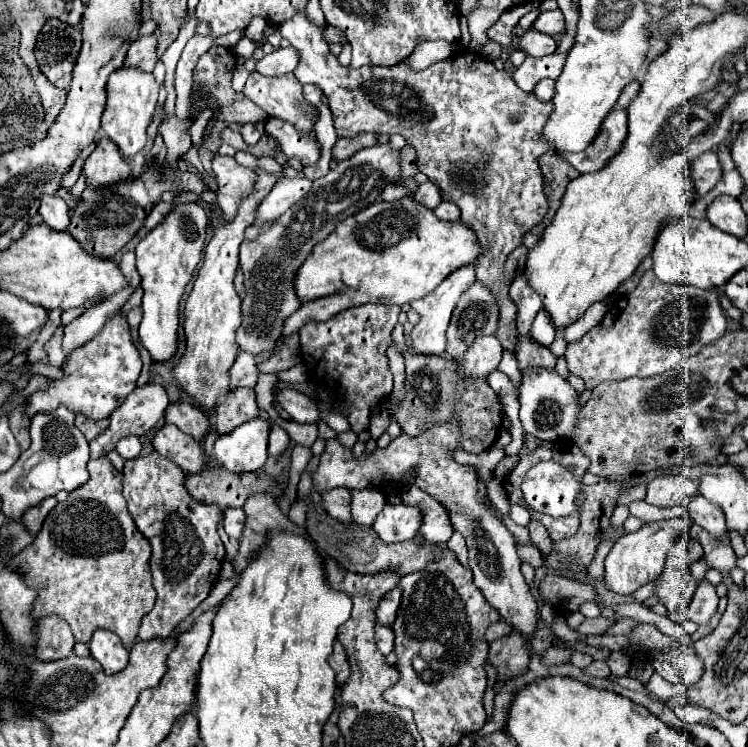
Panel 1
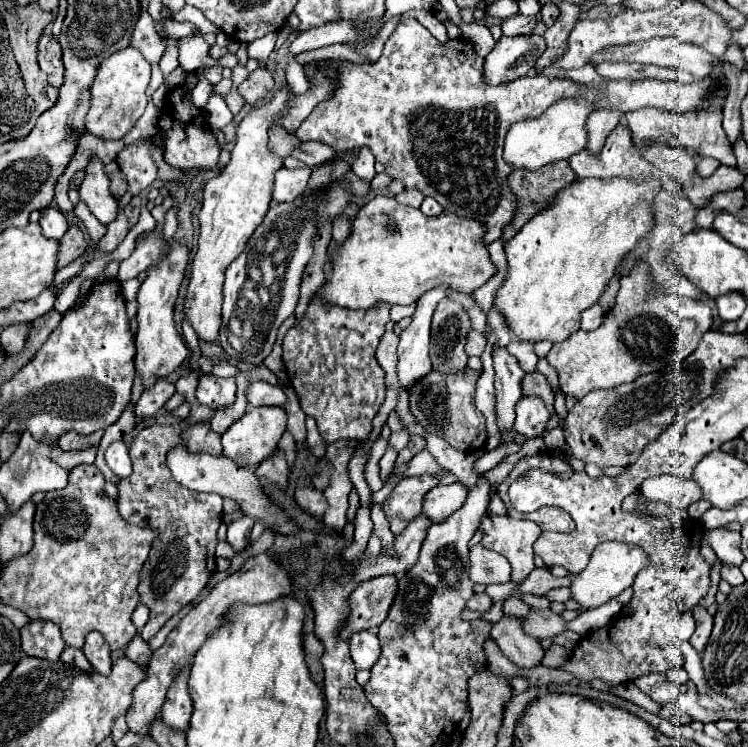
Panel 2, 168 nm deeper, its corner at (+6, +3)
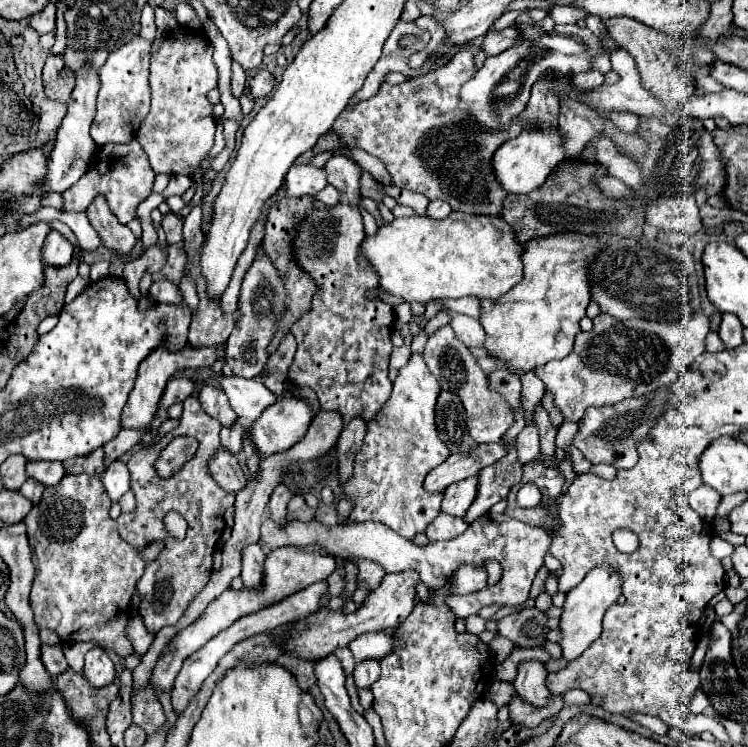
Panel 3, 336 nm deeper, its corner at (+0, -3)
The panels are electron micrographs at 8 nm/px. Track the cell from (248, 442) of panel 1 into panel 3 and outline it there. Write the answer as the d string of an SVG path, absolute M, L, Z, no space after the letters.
M279 398L277 404L271 404L259 420L249 428L249 438L261 458L289 450L297 444L309 424L313 412L303 398Z

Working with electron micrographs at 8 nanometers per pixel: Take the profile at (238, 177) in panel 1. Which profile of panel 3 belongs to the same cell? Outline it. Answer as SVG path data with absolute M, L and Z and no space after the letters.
M175 28L169 32L167 40L163 42L161 50L151 56L151 112L141 122L141 128L137 130L137 140L141 142L143 150L149 156L151 168L159 174L183 174L183 176L195 176L199 164L207 158L207 154L213 148L215 142L215 120L213 120L213 106L207 100L207 92L217 88L217 68L213 64L213 44L201 34L187 28Z

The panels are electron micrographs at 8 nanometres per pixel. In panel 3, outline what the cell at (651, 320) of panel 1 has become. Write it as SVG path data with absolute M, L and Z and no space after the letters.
M695 312L695 314L691 314L689 318L685 318L685 320L681 320L681 322L651 322L651 320L625 320L625 322L621 322L621 320L617 320L617 318L609 316L609 314L599 314L599 316L593 320L593 324L595 324L595 328L593 328L591 332L579 332L579 334L577 334L575 348L573 348L573 352L571 352L569 356L561 358L561 360L549 360L547 364L535 368L535 374L545 382L545 390L553 392L555 404L557 404L557 408L563 412L565 420L573 420L573 422L579 422L589 406L607 406L607 404L621 402L623 398L629 398L629 396L643 396L643 394L653 392L653 390L661 388L661 386L671 386L671 384L677 380L679 374L687 372L687 370L693 366L693 362L697 360L697 356L705 354L705 338L707 338L707 334L709 334L709 318L707 318L703 312Z

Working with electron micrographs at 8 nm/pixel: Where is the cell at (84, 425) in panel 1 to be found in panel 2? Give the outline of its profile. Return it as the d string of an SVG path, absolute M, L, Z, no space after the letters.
M103 430L93 432L93 434L87 434L87 436L69 432L69 434L63 434L63 436L59 438L59 448L61 448L61 450L83 450L83 448L93 448L93 446L99 446L101 436L103 436Z

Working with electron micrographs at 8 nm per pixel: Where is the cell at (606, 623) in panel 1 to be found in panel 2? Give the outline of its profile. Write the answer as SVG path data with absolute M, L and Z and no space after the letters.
M529 610L527 616L521 618L521 626L525 634L543 640L543 638L553 638L565 630L565 620L551 612L551 610Z

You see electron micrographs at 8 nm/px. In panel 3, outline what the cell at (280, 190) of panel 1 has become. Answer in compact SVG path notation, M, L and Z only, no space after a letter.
M311 164L305 166L293 166L287 172L285 178L287 184L287 196L289 198L303 198L303 196L315 196L327 186L323 168L315 168Z

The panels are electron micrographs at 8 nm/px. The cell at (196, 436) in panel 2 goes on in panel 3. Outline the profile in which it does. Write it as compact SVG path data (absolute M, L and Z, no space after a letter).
M219 448L215 452L215 456L207 462L207 468L209 468L209 474L215 478L215 482L231 494L239 492L247 484L245 474L239 466L239 456L225 448Z

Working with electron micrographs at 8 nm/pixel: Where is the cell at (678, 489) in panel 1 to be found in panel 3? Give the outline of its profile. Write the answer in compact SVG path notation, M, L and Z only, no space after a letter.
M701 484L695 492L691 492L689 494L689 498L687 498L687 502L689 502L689 506L703 518L703 520L713 520L715 518L715 510L717 510L717 506L719 506L719 500L721 500L721 496L717 494L717 492L713 492L713 488L709 488L709 486L705 486L705 484Z

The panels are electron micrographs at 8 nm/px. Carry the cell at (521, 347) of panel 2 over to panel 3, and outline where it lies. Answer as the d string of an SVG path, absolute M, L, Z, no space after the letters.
M523 372L521 374L521 382L523 382L523 392L521 396L525 396L525 406L529 408L529 422L533 422L533 404L539 404L543 394L545 394L545 384L537 378L537 374L531 372Z

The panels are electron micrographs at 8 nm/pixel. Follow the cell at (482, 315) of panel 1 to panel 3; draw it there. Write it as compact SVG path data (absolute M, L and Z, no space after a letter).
M449 324L429 336L423 356L425 356L425 362L427 362L429 370L433 372L433 376L437 376L441 388L455 392L463 400L463 406L467 412L469 434L477 442L499 442L503 432L509 428L509 424L513 424L511 406L507 404L507 400L501 400L501 396L497 396L495 392L489 392L487 374L481 370L481 366L477 364L475 356L469 352L469 348L465 344L461 344L461 340L455 336L455 332Z

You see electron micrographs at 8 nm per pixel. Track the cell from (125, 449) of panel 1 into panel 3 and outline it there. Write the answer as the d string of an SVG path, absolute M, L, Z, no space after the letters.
M115 460L105 472L103 472L103 484L113 502L117 502L129 488L131 488L131 476L127 470L127 464L121 460Z

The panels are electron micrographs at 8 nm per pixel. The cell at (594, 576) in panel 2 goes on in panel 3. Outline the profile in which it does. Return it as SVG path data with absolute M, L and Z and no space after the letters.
M599 564L597 568L593 568L585 576L585 580L567 594L563 614L561 614L561 626L559 626L561 628L559 644L563 648L563 658L567 660L579 658L591 646L591 642L599 638L603 614L611 604L617 602L619 596L621 596L621 574L605 564Z

